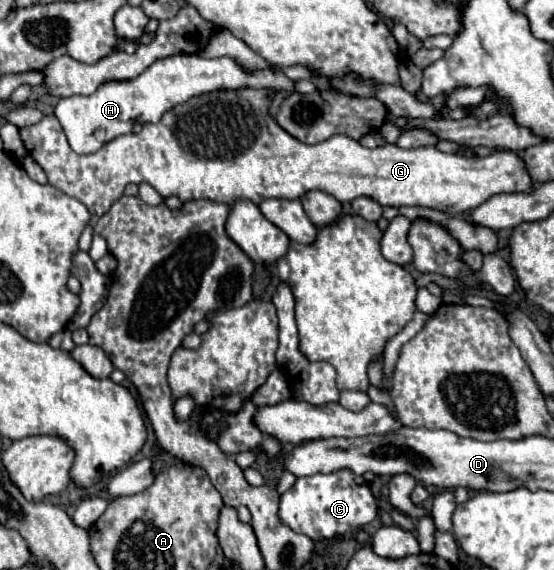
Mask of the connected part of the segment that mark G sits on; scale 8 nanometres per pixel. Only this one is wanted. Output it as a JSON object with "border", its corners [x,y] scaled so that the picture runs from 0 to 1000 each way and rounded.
{"border":[[[451,154],[430,161],[404,158],[404,161],[379,161],[368,168],[354,168],[303,193],[285,218],[260,218],[253,235],[235,232],[213,239],[191,249],[177,267],[155,274],[144,274],[126,260],[112,232],[112,221],[97,200],[79,204],[79,211],[61,221],[36,225],[36,239],[51,270],[83,302],[87,319],[97,330],[119,337],[123,344],[144,351],[173,379],[191,375],[199,361],[209,351],[217,351],[231,323],[253,323],[253,319],[267,319],[271,326],[278,326],[292,347],[321,344],[332,354],[375,347],[404,358],[419,358],[426,351],[455,351],[458,358],[469,358],[480,347],[534,351],[560,333],[581,333],[603,344],[610,354],[635,354],[646,344],[668,344],[690,361],[711,361],[711,365],[758,361],[758,365],[783,365],[809,375],[848,372],[892,340],[953,337],[964,330],[949,302],[946,281],[917,263],[899,263],[877,277],[834,277],[823,270],[801,270],[783,256],[726,263],[715,253],[697,253],[668,263],[625,239],[599,239],[563,256],[545,253],[516,228],[509,228],[498,218],[498,211],[484,200],[487,179],[491,175],[484,172],[480,158],[451,158]]]}

